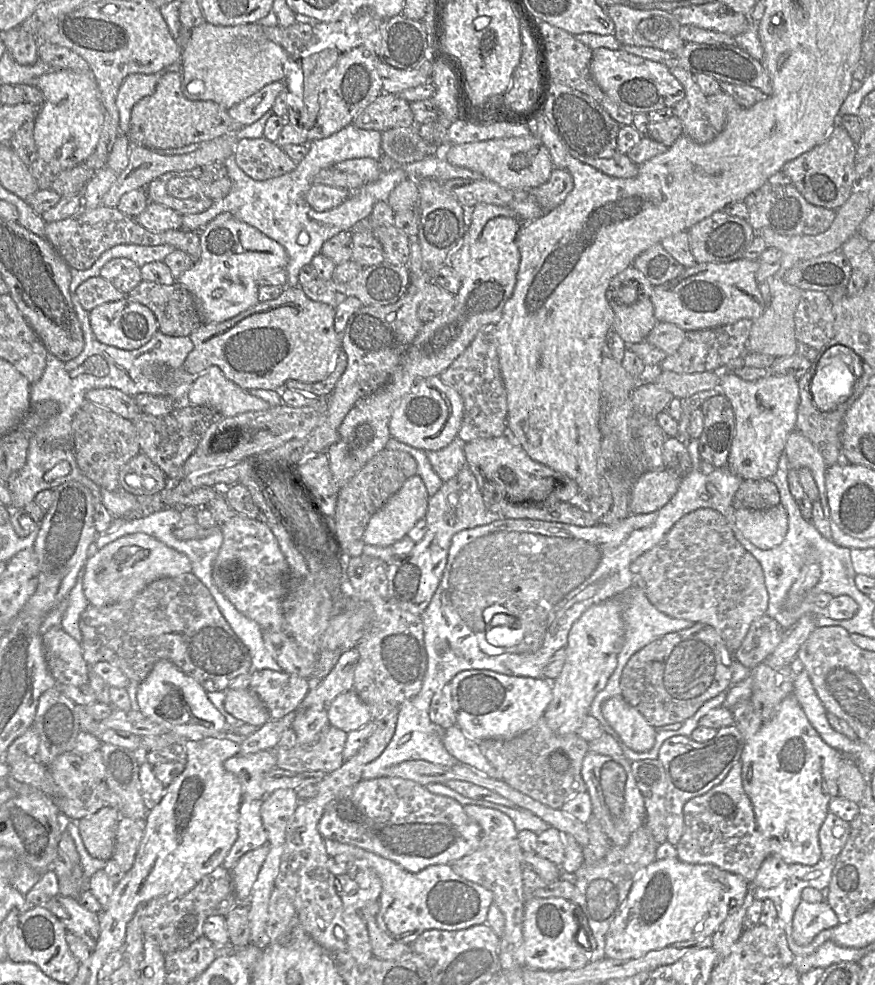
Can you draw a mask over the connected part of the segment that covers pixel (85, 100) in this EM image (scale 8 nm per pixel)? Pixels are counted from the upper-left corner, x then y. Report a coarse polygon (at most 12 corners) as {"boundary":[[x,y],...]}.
{"boundary":[[89,72],[35,81],[34,141],[66,170],[94,152],[103,125]]}

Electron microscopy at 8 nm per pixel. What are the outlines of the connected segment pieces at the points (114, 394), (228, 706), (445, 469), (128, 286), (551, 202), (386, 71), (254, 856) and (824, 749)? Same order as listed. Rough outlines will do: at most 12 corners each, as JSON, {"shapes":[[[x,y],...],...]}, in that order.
{"shapes":[[[116,388],[92,389],[86,399],[130,421],[143,413]],[[228,689],[225,710],[260,727],[271,719],[251,689]],[[456,437],[441,450],[425,451],[443,482],[466,465],[466,442]],[[114,258],[100,276],[128,295],[141,281],[141,269]],[[554,168],[530,190],[544,213],[556,209],[574,187],[571,174]],[[384,61],[377,71],[382,93],[401,92],[430,81],[421,69],[402,70]],[[269,844],[244,854],[230,871],[239,902],[249,902]],[[793,693],[745,741],[743,789],[771,854],[822,859],[843,755]]]}

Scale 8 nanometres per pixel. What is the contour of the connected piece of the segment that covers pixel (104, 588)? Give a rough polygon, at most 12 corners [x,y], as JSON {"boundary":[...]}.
{"boundary":[[135,533],[84,566],[89,605],[127,602],[153,581],[192,571],[189,558]]}

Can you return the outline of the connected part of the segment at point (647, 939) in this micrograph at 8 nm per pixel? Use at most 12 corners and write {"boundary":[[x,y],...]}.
{"boundary":[[656,859],[606,934],[638,959],[711,937],[749,883],[711,864]]}

